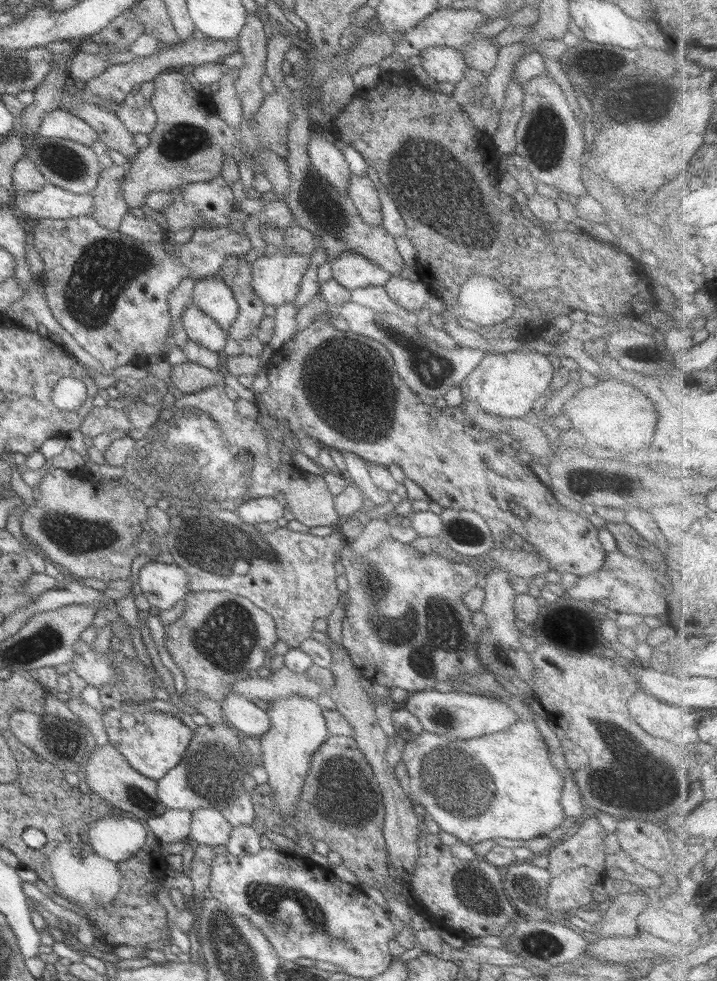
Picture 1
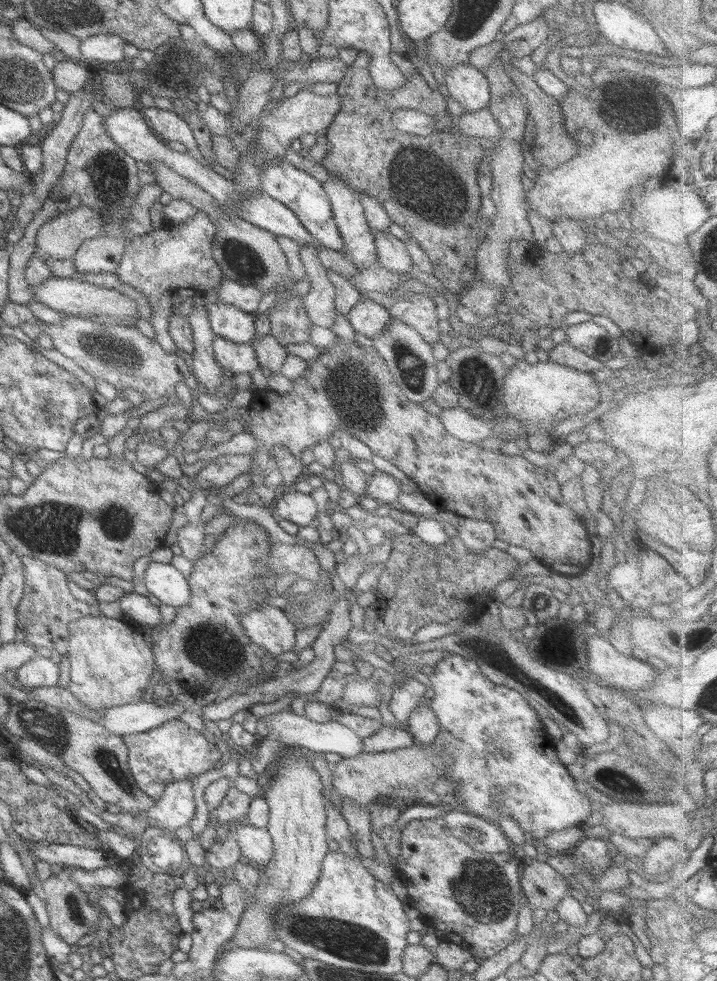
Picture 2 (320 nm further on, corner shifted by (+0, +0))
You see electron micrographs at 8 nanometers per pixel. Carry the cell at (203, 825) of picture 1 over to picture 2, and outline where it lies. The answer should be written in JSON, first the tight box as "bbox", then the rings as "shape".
{"bbox":[227,824,272,868],"shape":[[[234,824],[227,836],[233,836],[241,855],[245,856],[251,865],[264,868],[272,855],[272,843],[264,828],[251,828],[248,825]]]}

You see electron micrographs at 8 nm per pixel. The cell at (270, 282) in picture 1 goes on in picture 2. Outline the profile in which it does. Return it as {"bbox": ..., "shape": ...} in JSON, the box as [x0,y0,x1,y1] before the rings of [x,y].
{"bbox":[216,279,262,315],"shape":[[[223,279],[217,284],[216,302],[234,306],[247,315],[254,315],[262,293],[254,286],[243,286],[238,282]]]}

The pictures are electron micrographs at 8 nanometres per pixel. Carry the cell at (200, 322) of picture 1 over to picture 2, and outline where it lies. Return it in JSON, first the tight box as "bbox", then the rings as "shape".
{"bbox":[211,336,259,375],"shape":[[[213,336],[211,348],[215,363],[229,375],[249,375],[252,370],[259,367],[255,360],[255,352],[249,344],[239,345],[219,338],[219,336]]]}

